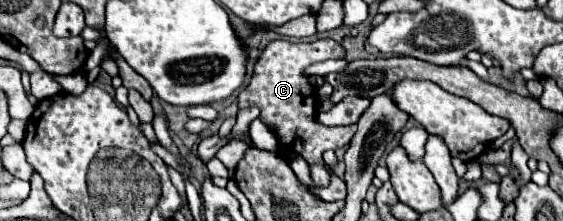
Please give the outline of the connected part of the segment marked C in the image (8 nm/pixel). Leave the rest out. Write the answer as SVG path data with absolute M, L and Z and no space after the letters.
M316 39L312 43L292 43L292 41L270 41L260 55L250 85L238 95L238 109L258 107L260 121L274 129L278 137L278 155L290 159L306 159L310 163L312 183L316 187L326 187L330 183L328 165L322 159L322 153L328 149L340 149L350 143L356 133L356 125L352 127L326 127L318 123L318 91L304 75L304 69L326 61L326 59L344 59L346 51L334 39Z

